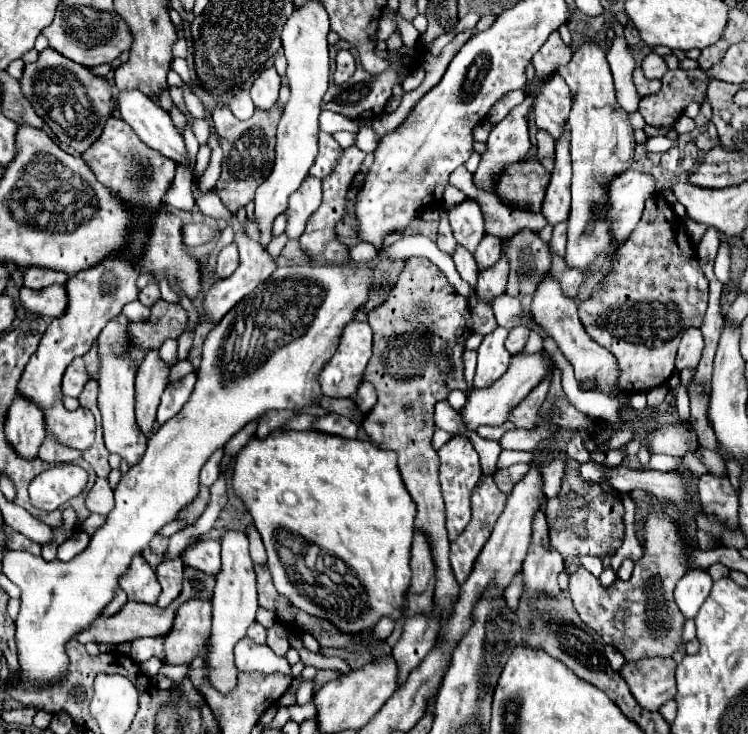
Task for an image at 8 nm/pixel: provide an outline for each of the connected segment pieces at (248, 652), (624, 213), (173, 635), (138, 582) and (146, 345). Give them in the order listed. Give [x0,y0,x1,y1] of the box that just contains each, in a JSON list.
[[234,637,294,679],[610,171,656,243],[164,597,212,665],[118,555,160,605],[130,299,188,349]]

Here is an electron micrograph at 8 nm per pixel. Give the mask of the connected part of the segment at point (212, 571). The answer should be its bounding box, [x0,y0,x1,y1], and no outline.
[182,539,222,575]

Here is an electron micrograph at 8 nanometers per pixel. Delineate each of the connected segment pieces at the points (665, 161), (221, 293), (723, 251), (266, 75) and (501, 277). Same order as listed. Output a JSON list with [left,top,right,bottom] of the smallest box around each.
[[660,147,680,171],[202,213,278,323],[714,242,730,287],[250,67,280,109],[476,243,510,303]]

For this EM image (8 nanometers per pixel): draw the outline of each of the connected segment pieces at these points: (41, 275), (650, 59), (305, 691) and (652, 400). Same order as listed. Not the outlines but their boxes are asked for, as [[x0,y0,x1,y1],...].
[[24,267,70,289],[642,53,668,79],[296,680,313,705],[646,385,669,409]]

